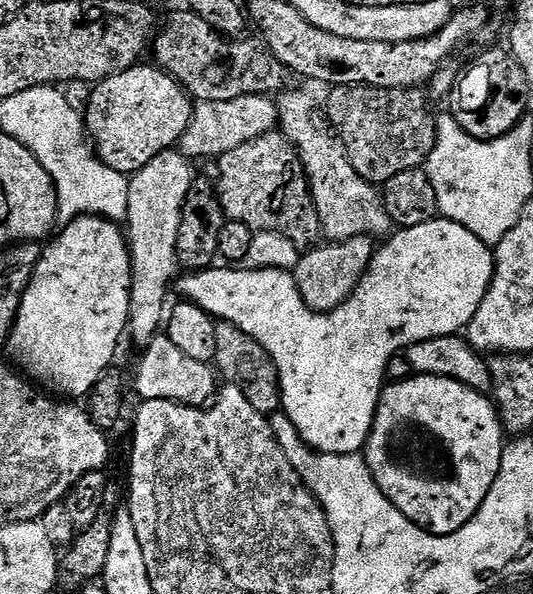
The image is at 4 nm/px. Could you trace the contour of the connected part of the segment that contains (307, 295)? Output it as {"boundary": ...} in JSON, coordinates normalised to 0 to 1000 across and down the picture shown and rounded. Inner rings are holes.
{"boundary":[[[692,401],[645,402],[606,407],[606,416],[583,414],[582,424],[568,428],[557,438],[548,461],[559,478],[567,505],[582,515],[585,524],[621,524],[630,520],[664,490],[666,480],[679,470],[679,461],[694,443],[694,431],[705,416]]]}

